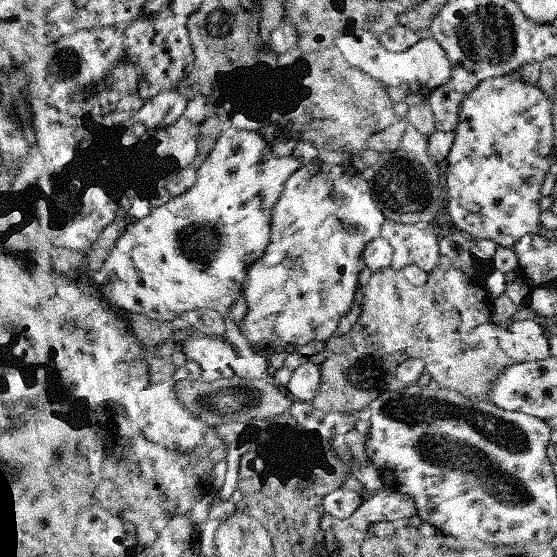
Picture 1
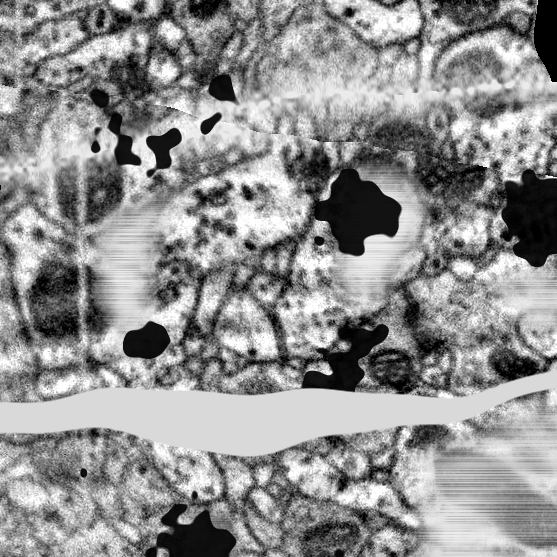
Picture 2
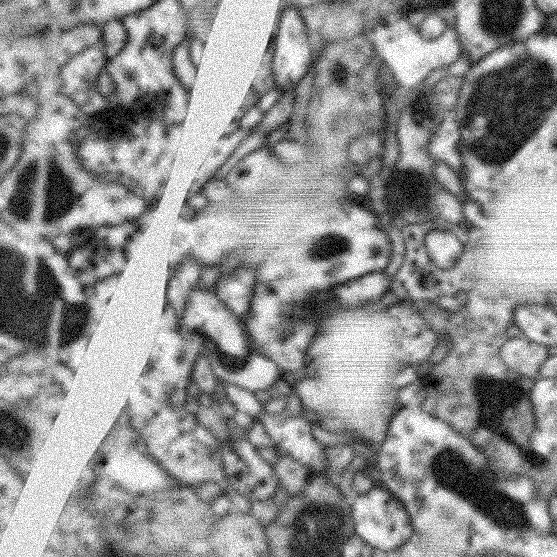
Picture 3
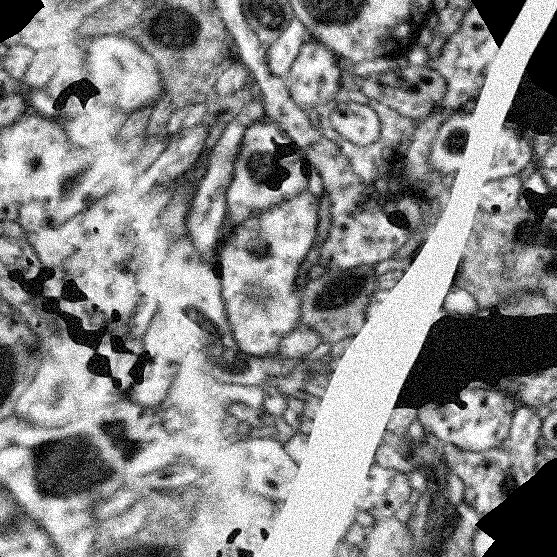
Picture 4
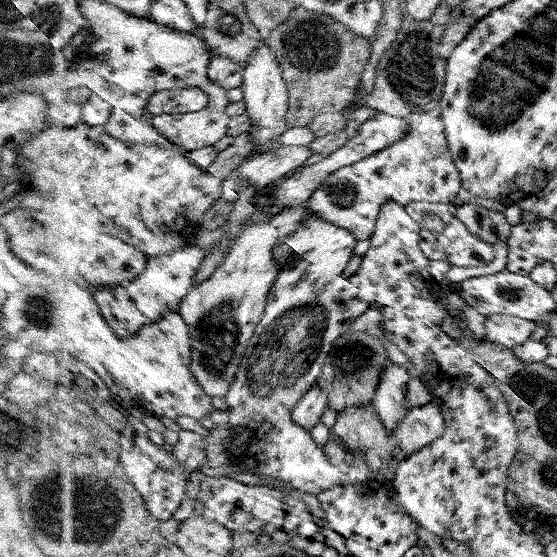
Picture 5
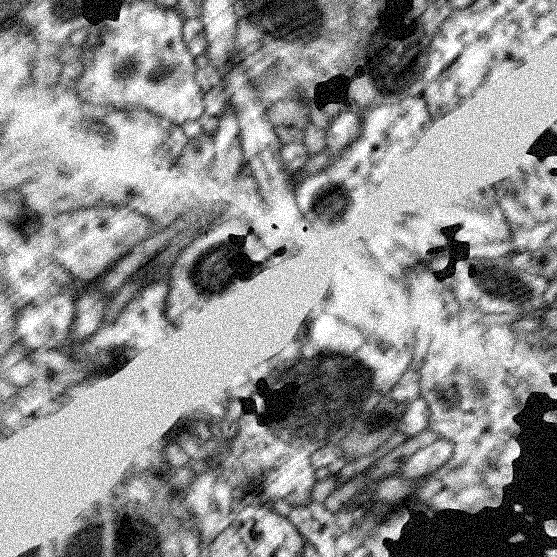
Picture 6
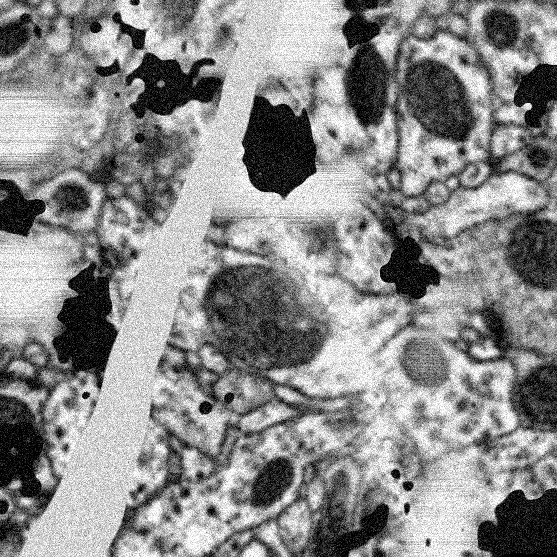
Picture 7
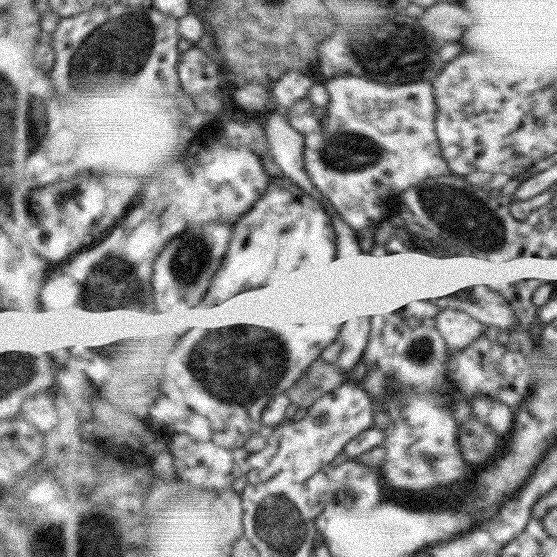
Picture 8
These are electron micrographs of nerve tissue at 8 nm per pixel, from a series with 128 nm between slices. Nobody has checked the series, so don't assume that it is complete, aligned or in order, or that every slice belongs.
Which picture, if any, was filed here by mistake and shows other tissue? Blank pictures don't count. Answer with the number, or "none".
none

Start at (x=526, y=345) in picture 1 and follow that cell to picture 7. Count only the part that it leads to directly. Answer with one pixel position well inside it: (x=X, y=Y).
(x=294, y=524)

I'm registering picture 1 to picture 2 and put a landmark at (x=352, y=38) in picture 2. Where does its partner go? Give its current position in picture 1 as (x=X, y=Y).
(x=373, y=78)

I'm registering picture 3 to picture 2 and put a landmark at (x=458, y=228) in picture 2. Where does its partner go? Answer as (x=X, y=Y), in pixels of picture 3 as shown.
(x=433, y=256)

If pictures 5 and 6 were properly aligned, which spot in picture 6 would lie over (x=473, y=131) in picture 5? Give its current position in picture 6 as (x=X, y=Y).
(x=529, y=189)

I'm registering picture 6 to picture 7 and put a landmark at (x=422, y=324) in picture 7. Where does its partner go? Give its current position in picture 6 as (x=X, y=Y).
(x=302, y=188)

